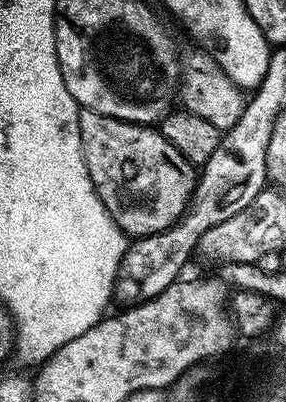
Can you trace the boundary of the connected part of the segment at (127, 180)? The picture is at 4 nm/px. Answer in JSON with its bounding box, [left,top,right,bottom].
[80,110,198,238]

